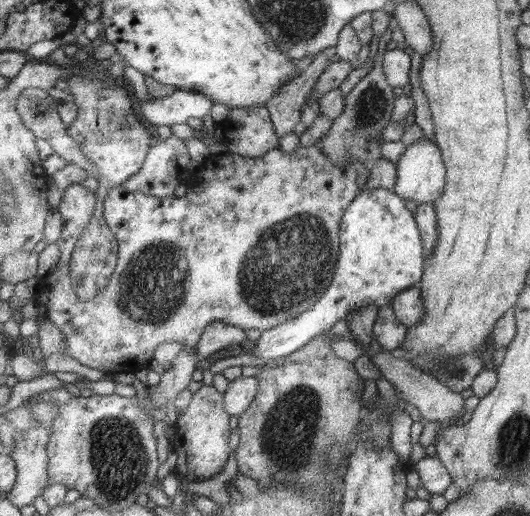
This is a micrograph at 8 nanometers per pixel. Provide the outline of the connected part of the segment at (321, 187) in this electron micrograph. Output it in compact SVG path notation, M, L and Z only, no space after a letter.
M321 139L311 146L298 145L297 149L289 154L283 153L277 147L263 157L255 159L228 154L226 151L214 155L210 154L201 166L191 174L187 194L184 197L159 198L127 192L127 189L122 186L113 188L107 193L103 209L108 228L115 233L118 241L118 263L107 286L89 301L78 299L77 292L71 284L71 276L67 275L67 265L71 263L72 259L71 249L76 247L77 241L82 235L82 230L79 229L79 219L75 217L75 183L71 183L63 192L61 203L57 208L63 224L61 237L56 241L61 252L59 262L49 274L38 281L34 297L35 303L40 309L40 315L52 321L63 332L67 344L66 351L64 351L65 355L75 357L79 363L110 375L118 375L121 372L131 373L131 365L135 365L135 369L137 367L141 369L141 365L145 365L154 356L153 351L156 351L159 346L163 346L164 343L174 341L185 348L196 348L202 339L202 334L206 331L206 327L212 323L223 322L243 330L258 329L264 332L311 309L321 299L326 287L330 286L331 281L333 281L340 244L339 226L343 214L349 205L358 198L370 176L370 170L357 160L353 160L349 164L333 164L321 152L319 143L321 143Z

